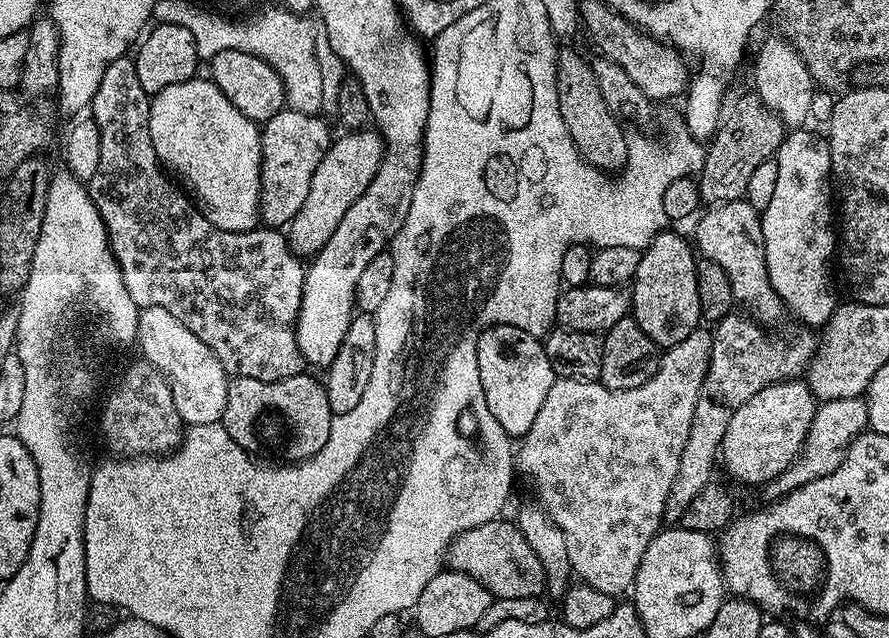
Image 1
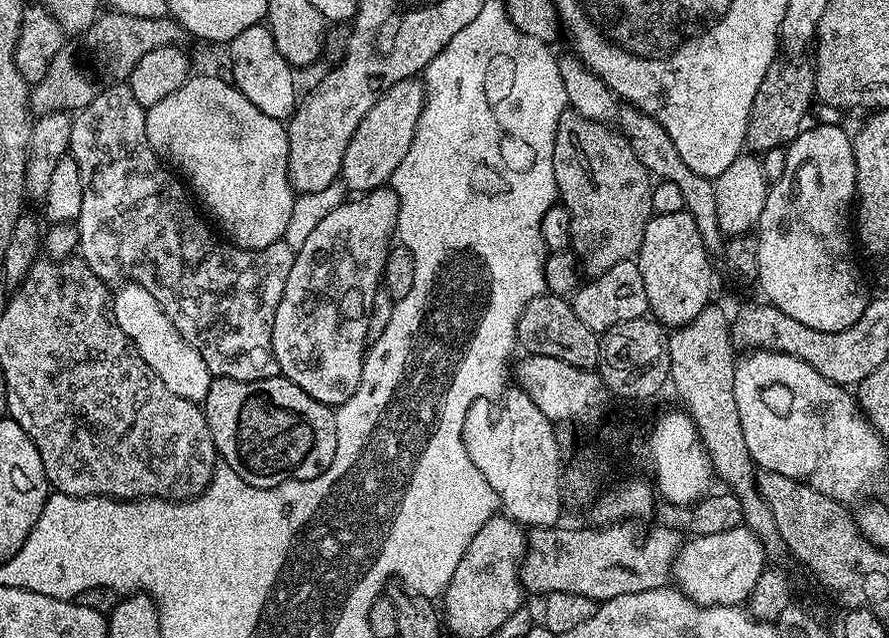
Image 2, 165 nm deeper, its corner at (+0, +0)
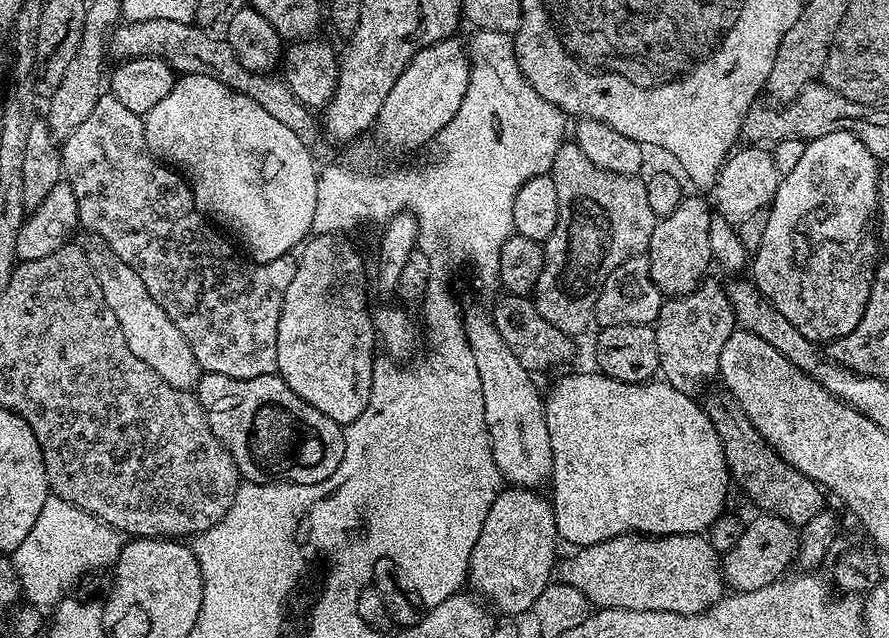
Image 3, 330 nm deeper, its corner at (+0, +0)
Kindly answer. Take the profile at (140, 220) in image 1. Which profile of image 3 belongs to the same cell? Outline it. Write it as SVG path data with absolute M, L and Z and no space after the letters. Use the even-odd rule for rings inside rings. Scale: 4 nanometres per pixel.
M111 94L101 95L98 106L94 106L94 110L87 116L86 122L79 124L62 141L60 157L64 163L66 182L74 190L74 198L78 202L80 228L83 231L93 232L96 236L101 236L104 239L101 241L108 249L122 262L126 262L126 266L130 266L130 270L134 270L138 274L138 278L142 278L142 282L146 282L146 290L150 290L150 298L154 298L154 302L158 302L158 306L162 306L162 310L166 310L170 322L174 322L174 326L178 326L178 330L182 330L182 338L186 338L186 342L190 342L190 350L194 350L194 358L198 362L201 373L226 374L226 378L238 378L239 380L277 375L278 318L282 314L282 302L286 298L286 290L294 278L297 257L289 254L282 258L274 258L274 262L258 264L256 261L248 259L247 255L241 254L237 245L223 231L220 231L221 233L215 232L212 229L215 227L210 223L208 217L204 213L196 211L196 203L187 179L179 171L173 170L157 160L148 149L144 121L141 116L134 114L134 110L126 110L126 106L122 106L122 102L118 102L118 98L114 98Z

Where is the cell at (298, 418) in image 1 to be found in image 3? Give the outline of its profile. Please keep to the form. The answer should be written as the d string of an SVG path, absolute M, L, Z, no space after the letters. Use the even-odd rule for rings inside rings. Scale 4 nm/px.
M205 372L196 382L194 395L200 401L202 410L210 422L210 430L222 442L222 446L234 458L241 477L254 484L268 481L290 484L317 484L342 462L344 453L344 428L334 418L322 414L310 402L303 400L279 376L259 376L258 378L226 378L226 374Z

